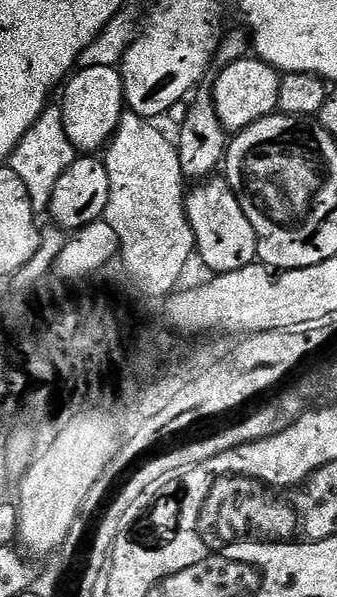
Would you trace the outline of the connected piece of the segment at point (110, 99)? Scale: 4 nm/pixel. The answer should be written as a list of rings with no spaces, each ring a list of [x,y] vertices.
[[[86,64],[68,78],[64,89],[63,120],[67,139],[77,151],[104,150],[127,109],[120,68]]]

